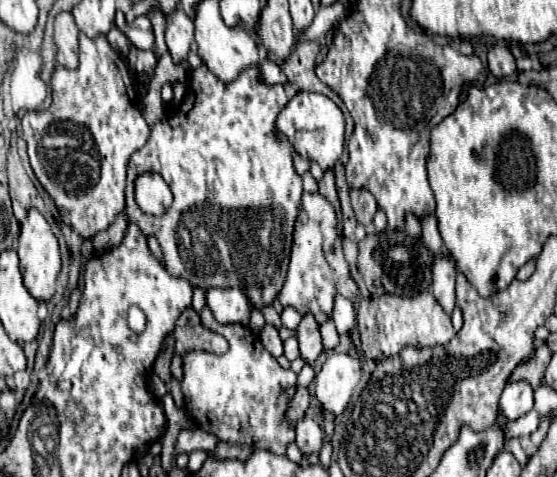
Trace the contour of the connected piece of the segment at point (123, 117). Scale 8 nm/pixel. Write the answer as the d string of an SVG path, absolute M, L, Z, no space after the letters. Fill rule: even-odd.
M80 33L80 67L70 71L56 65L52 73L52 91L50 109L28 111L22 117L30 167L58 207L62 221L76 229L84 239L92 239L100 229L106 229L120 213L124 213L126 163L128 157L146 143L150 129L142 117L132 71L104 37L90 39Z

